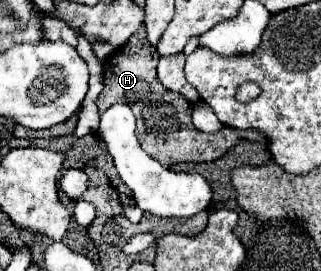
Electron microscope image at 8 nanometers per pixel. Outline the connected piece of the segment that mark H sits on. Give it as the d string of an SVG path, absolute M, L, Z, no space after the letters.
M137 30L125 50L105 60L105 88L97 98L99 112L105 112L113 104L127 104L137 118L137 138L143 150L163 166L177 162L213 162L221 158L239 140L263 142L265 136L259 130L235 130L223 126L213 134L199 132L191 124L191 104L177 92L167 90L155 78L159 52L145 38L145 30Z

